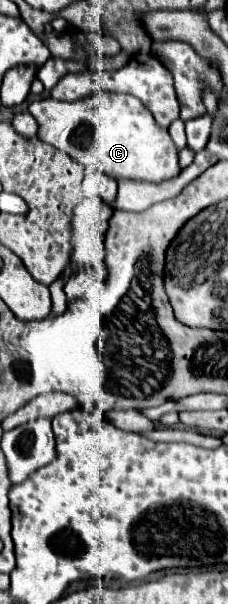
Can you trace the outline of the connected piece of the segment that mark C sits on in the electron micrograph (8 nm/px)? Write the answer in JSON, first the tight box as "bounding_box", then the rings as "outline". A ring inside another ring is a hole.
{"bounding_box":[30,92,180,182],"outline":[[[98,92],[78,102],[60,102],[54,98],[38,100],[30,104],[32,116],[38,120],[38,138],[62,152],[70,158],[76,158],[82,166],[94,166],[100,172],[106,172],[112,178],[128,178],[128,180],[142,180],[142,182],[162,182],[180,174],[178,166],[178,152],[174,150],[174,142],[168,136],[168,130],[156,126],[152,114],[144,108],[144,104],[126,94],[114,92]]]}

